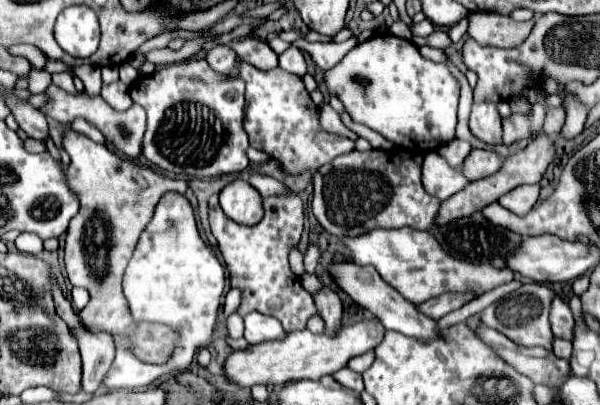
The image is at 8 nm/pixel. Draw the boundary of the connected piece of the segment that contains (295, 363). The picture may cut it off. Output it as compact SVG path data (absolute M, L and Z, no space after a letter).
M361 320L353 324L341 324L335 334L313 334L309 328L295 330L285 334L279 342L263 342L249 346L247 350L233 352L225 362L225 374L235 384L241 384L245 388L251 388L253 384L285 384L301 378L321 378L325 374L333 374L347 366L347 362L353 356L365 354L373 350L385 336L385 326L377 320Z

